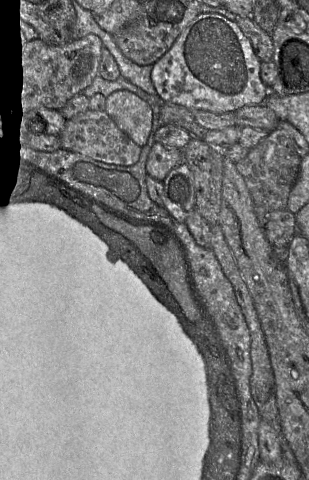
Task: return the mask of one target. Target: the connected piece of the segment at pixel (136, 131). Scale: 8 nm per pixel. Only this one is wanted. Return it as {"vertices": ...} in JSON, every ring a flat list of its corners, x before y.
{"vertices":[[117,90,108,95,104,110,140,147,147,143,151,132,157,130,157,108,129,90]]}

